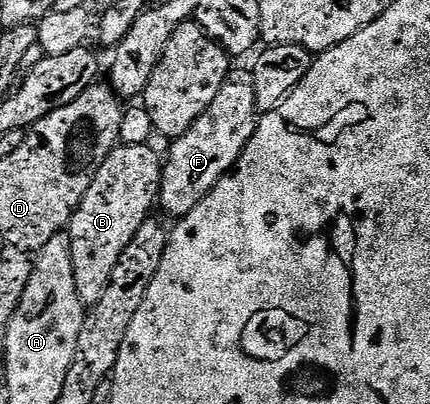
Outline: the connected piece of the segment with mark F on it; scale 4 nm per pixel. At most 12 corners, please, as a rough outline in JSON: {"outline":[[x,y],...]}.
{"outline":[[231,69],[169,144],[157,202],[177,221],[234,169],[259,118]]}

